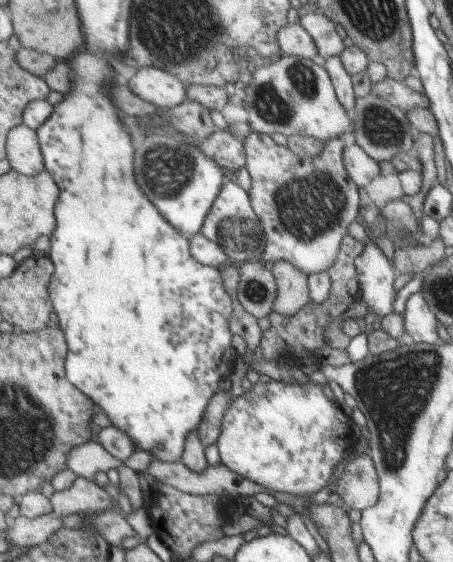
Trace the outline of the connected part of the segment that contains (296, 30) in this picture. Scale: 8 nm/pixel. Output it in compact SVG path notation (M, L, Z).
M288 24L279 29L280 50L287 56L298 56L309 60L318 60L313 39L300 24Z

